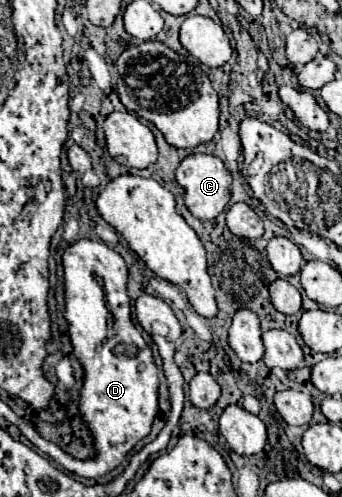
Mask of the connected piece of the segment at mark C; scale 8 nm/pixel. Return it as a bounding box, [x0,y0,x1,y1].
[176,154,232,220]

